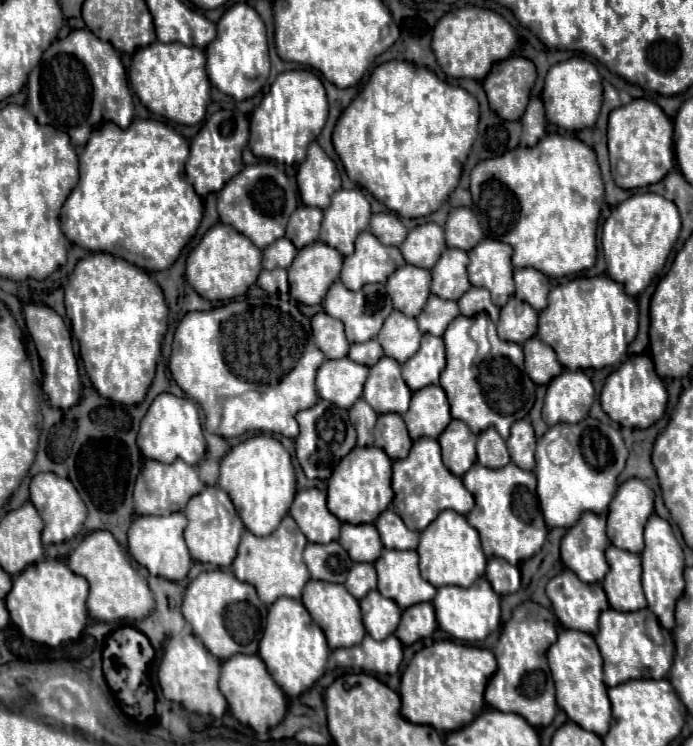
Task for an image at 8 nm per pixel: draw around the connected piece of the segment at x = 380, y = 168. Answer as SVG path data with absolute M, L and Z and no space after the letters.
M390 60L390 62L384 62L384 64L380 64L380 66L374 68L374 72L370 74L370 80L362 88L362 92L342 112L342 116L338 118L336 128L332 132L332 144L334 144L334 150L338 152L338 156L340 156L342 164L344 164L344 170L346 170L346 174L348 174L348 178L352 182L356 182L358 186L366 188L386 208L402 214L404 218L422 218L422 216L428 216L428 214L436 212L446 202L446 198L450 196L450 192L458 186L458 180L460 180L460 174L462 174L462 166L464 166L464 162L468 158L468 152L472 148L472 142L474 142L474 138L478 134L478 114L480 114L478 112L478 100L472 94L468 94L466 90L446 84L432 70L428 70L424 66L416 66L416 64L404 62L404 60Z

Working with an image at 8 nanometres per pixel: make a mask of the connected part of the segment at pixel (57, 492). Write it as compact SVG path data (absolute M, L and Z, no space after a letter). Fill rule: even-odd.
M40 472L30 482L30 500L36 506L38 514L44 520L44 532L42 542L44 544L56 544L70 540L78 534L86 520L86 504L82 502L78 490L74 490L74 484L68 478L60 478L54 472Z

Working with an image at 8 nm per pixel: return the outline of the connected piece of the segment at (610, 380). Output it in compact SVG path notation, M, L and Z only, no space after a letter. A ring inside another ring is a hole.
M632 354L624 360L604 382L600 402L602 410L624 428L648 428L664 416L666 410L666 388L654 372L654 362L648 354Z

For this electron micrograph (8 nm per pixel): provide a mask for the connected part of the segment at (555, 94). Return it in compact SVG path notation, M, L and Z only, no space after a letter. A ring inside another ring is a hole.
M580 56L554 64L546 76L542 100L546 106L546 116L552 124L558 124L566 130L582 130L594 126L602 104L602 80L596 66Z

